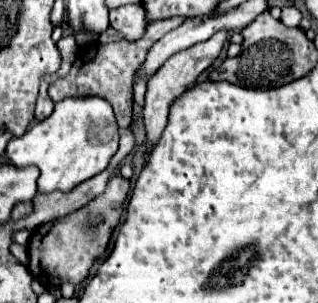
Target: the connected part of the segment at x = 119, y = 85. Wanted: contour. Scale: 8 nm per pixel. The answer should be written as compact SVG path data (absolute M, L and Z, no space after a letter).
M172 17L172 19L162 19L162 21L154 21L146 27L144 35L136 41L120 41L120 43L110 43L110 45L102 45L102 43L92 43L86 45L78 51L78 57L72 65L72 71L68 77L58 79L50 85L48 95L50 99L62 101L66 97L102 97L104 101L108 101L114 109L116 121L118 123L130 123L132 121L132 79L134 79L134 69L138 69L138 65L142 63L142 57L146 57L146 49L150 49L150 45L154 45L154 41L158 41L160 37L164 37L168 31L176 29L178 25L182 25L186 21L186 17Z

